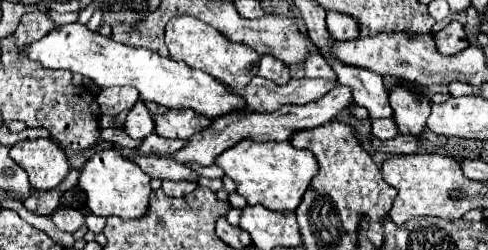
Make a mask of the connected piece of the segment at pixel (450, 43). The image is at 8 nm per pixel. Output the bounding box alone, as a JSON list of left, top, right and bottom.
[435,21,469,55]

